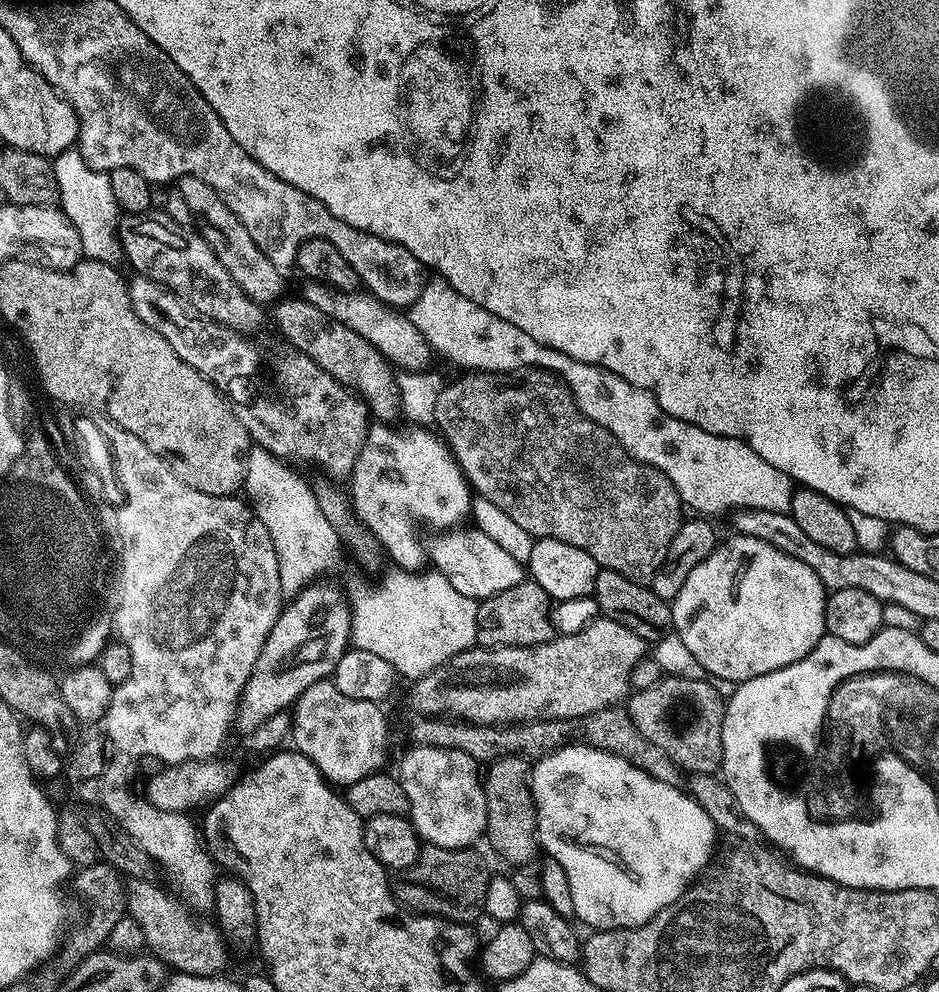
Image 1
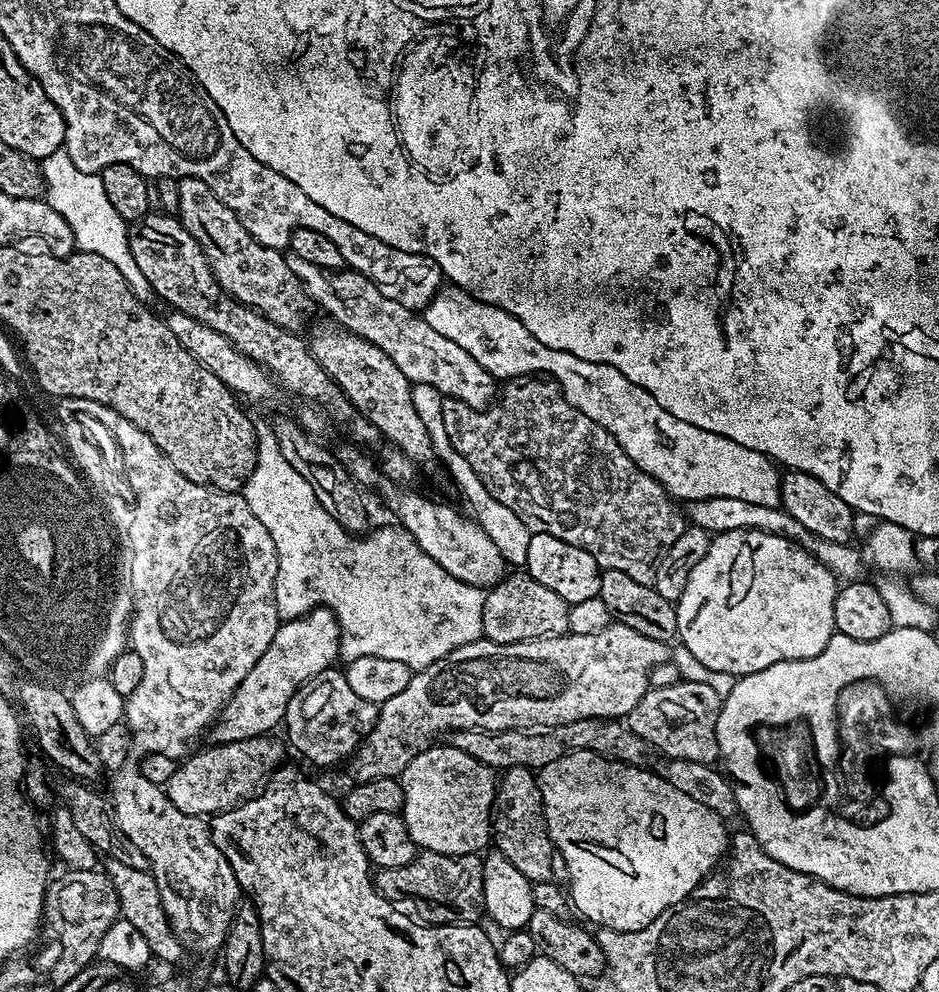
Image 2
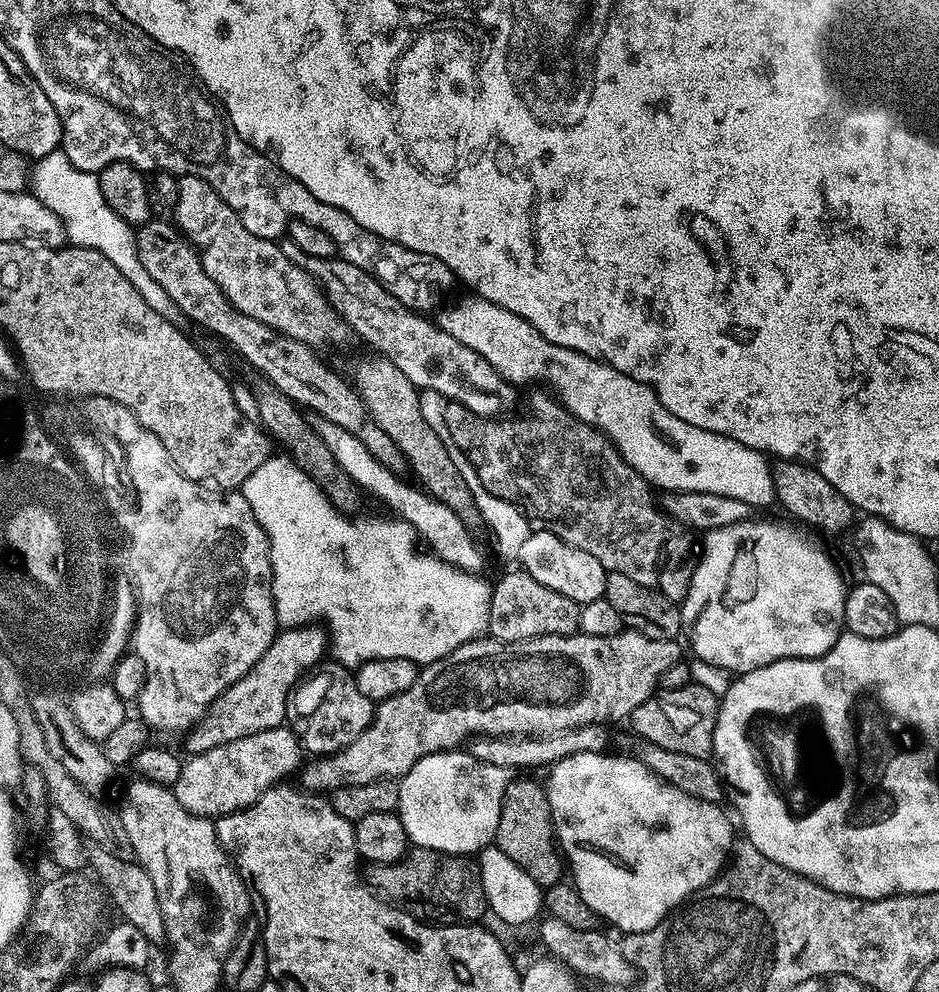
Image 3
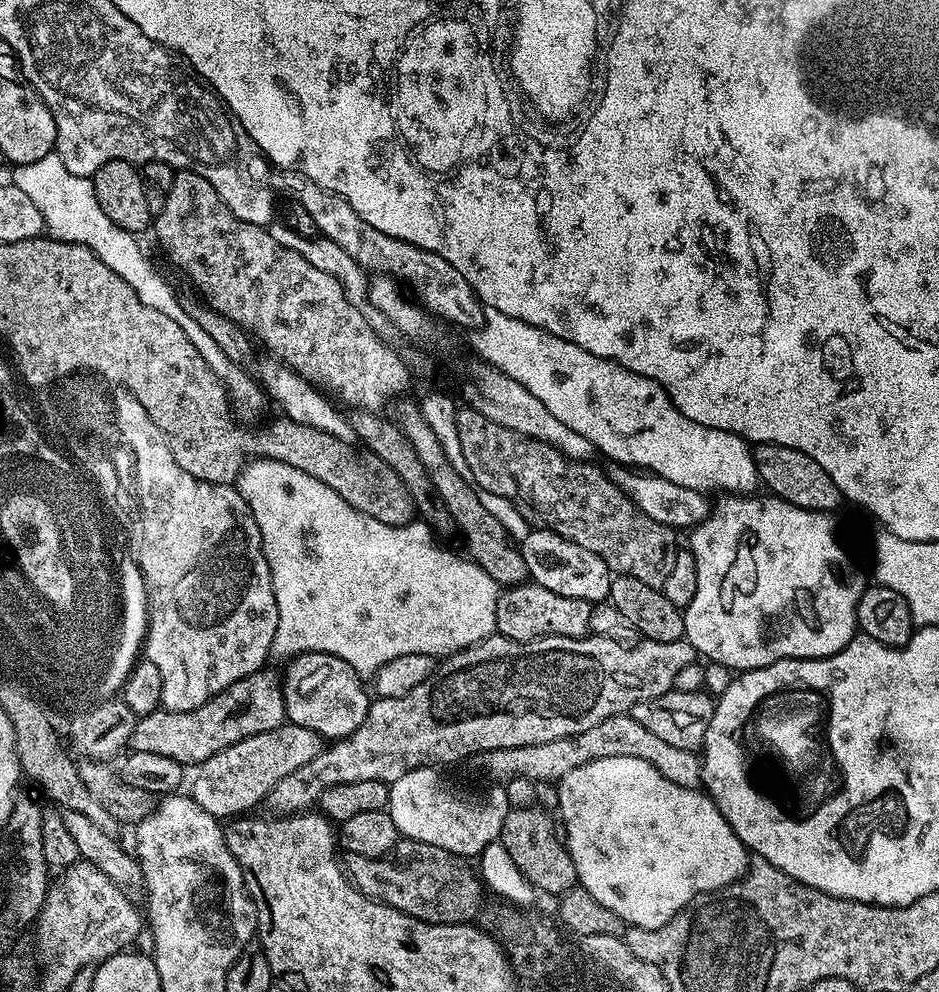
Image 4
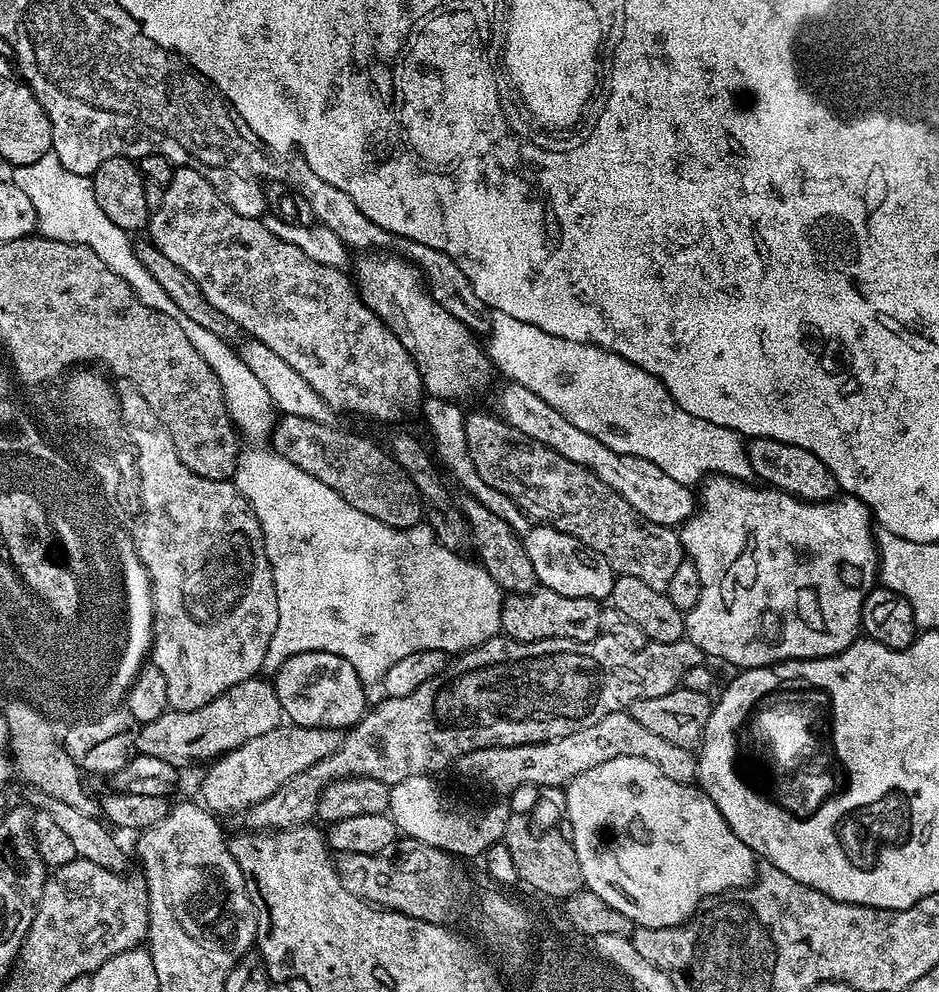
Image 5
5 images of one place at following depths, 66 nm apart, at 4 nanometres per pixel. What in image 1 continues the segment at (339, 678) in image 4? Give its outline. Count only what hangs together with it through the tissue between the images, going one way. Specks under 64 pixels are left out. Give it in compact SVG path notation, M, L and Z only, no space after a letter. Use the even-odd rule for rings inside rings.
M331 679L319 680L298 697L291 709L290 740L324 779L336 786L347 786L377 771L384 760L384 743L388 740L388 724L384 712L374 700L346 698Z

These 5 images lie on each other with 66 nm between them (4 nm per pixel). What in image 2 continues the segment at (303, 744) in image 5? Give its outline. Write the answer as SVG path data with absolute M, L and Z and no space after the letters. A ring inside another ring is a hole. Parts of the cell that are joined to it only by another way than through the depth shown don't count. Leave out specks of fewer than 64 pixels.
M269 734L246 738L242 742L212 744L201 752L194 753L185 764L181 763L174 770L166 785L168 800L174 802L174 806L178 806L182 814L201 818L236 807L249 799L281 767L279 764L284 760L286 744L283 739L275 740L274 737L275 735Z

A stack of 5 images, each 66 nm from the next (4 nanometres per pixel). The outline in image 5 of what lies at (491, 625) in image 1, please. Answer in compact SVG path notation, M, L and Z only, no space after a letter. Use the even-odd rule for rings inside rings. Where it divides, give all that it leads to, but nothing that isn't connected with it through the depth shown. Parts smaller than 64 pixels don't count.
M543 586L537 587L531 592L513 592L504 596L502 618L500 619L500 632L507 636L509 640L518 641L519 644L542 642L543 640L553 640L554 638L570 638L574 642L595 640L597 636L601 635L601 607L602 604L599 600L591 600L590 598L570 598L566 594L558 594L554 590Z

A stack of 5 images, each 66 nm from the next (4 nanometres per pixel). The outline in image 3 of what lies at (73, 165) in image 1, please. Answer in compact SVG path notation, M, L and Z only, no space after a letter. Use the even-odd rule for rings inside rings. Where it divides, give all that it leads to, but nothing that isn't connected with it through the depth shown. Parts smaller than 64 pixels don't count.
M57 150L39 157L31 165L30 191L59 218L65 237L75 247L99 250L106 258L110 258L110 262L114 262L114 266L118 266L118 270L122 270L122 274L126 274L126 278L130 278L130 286L134 286L134 290L138 290L138 294L142 294L142 298L146 298L146 302L150 302L150 306L158 310L158 314L177 326L185 323L186 318L180 313L170 294L166 294L166 290L162 290L162 286L158 286L158 282L154 282L154 278L146 274L146 266L142 266L138 259L133 225L118 218L118 214L114 214L110 206L106 206L97 173L78 170L70 162L70 158L66 158L64 151Z

